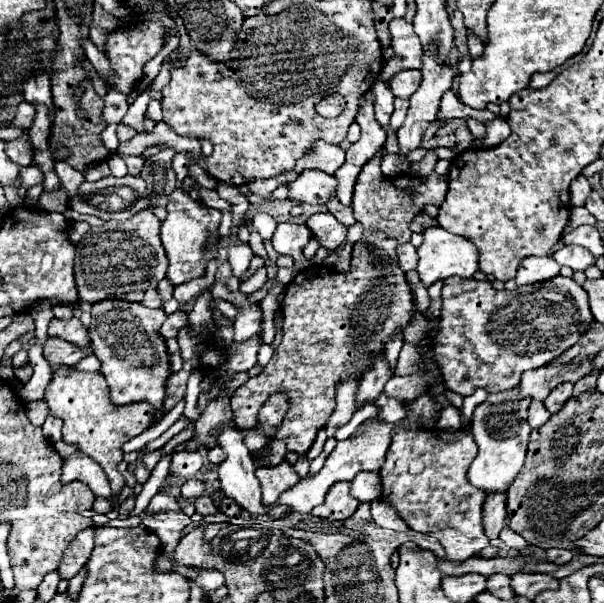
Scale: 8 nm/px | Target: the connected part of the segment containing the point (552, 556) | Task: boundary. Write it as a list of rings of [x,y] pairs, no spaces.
[[[548,550],[548,560],[554,564],[566,564],[572,560],[572,552],[570,550]]]

